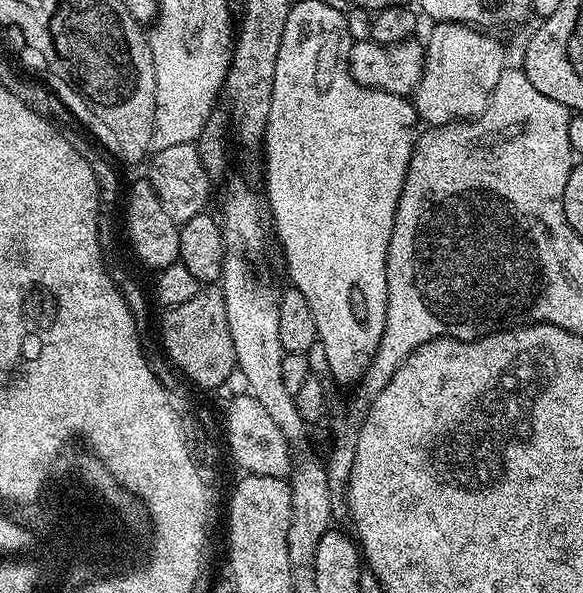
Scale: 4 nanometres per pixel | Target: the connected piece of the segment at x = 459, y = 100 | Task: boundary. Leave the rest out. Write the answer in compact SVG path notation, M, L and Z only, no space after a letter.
M436 22L431 25L432 33L426 39L424 49L424 69L414 93L416 114L425 125L439 126L471 120L481 116L498 86L498 78L504 73L504 48L495 40L495 35L472 27L471 24Z

